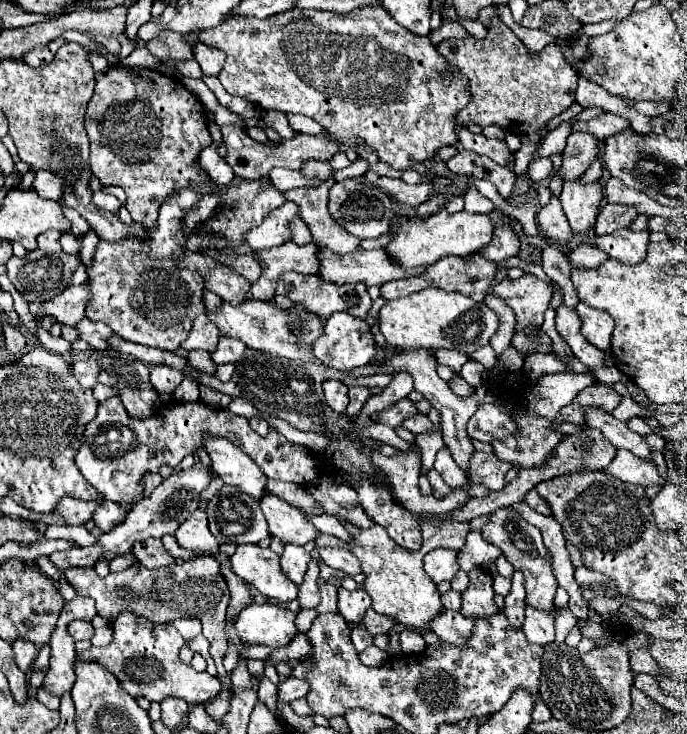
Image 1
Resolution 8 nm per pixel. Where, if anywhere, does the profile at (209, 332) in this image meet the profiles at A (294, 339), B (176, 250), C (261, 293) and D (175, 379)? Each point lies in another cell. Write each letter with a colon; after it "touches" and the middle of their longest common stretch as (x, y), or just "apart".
A: touches (214, 324)
B: touches (191, 327)
C: apart
D: apart

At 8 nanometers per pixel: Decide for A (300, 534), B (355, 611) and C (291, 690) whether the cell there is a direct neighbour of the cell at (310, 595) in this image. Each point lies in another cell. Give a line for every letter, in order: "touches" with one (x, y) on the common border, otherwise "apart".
A: apart
B: apart
C: apart

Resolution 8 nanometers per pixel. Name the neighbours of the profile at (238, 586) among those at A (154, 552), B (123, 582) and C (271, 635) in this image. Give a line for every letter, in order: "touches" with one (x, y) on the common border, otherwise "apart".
A: apart
B: touches (228, 590)
C: touches (242, 609)

